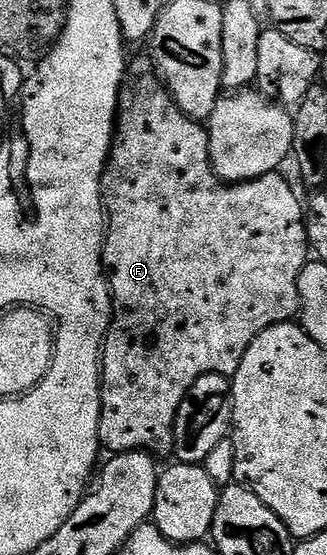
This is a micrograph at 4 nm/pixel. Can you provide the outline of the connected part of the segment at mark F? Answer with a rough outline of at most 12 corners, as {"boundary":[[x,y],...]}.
{"boundary":[[158,76],[101,178],[109,453],[298,318],[281,173],[227,183]]}

